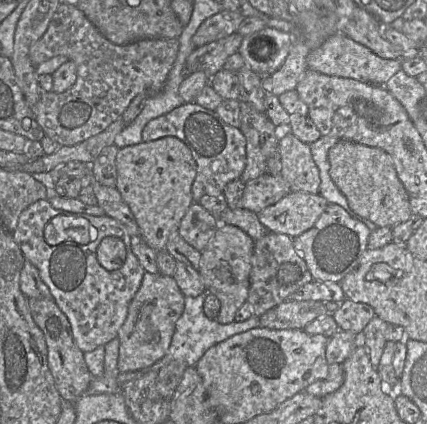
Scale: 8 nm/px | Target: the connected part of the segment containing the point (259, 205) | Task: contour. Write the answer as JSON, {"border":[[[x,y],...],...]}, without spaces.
{"border":[[[266,172],[245,184],[240,208],[258,214],[277,203],[290,191],[288,183],[281,175],[273,176]]]}

